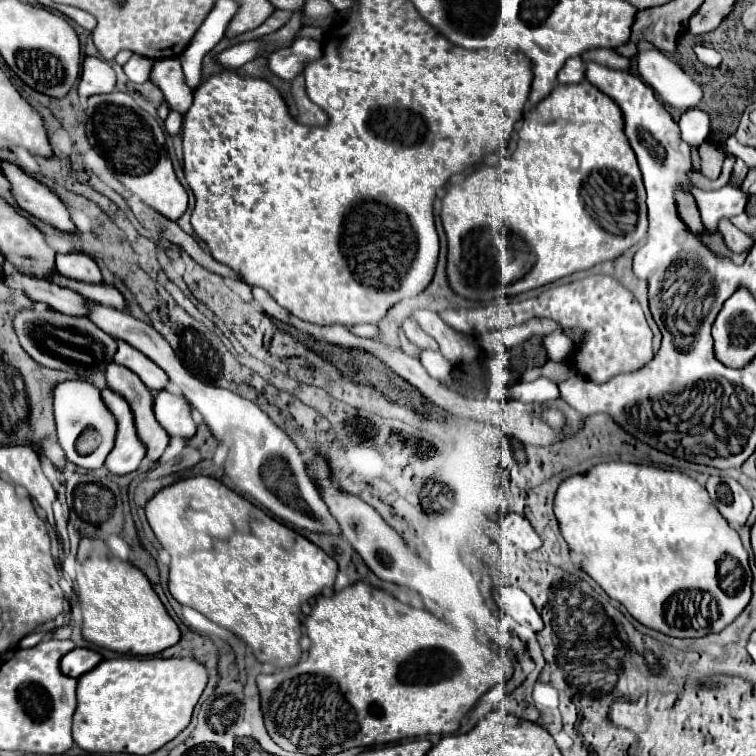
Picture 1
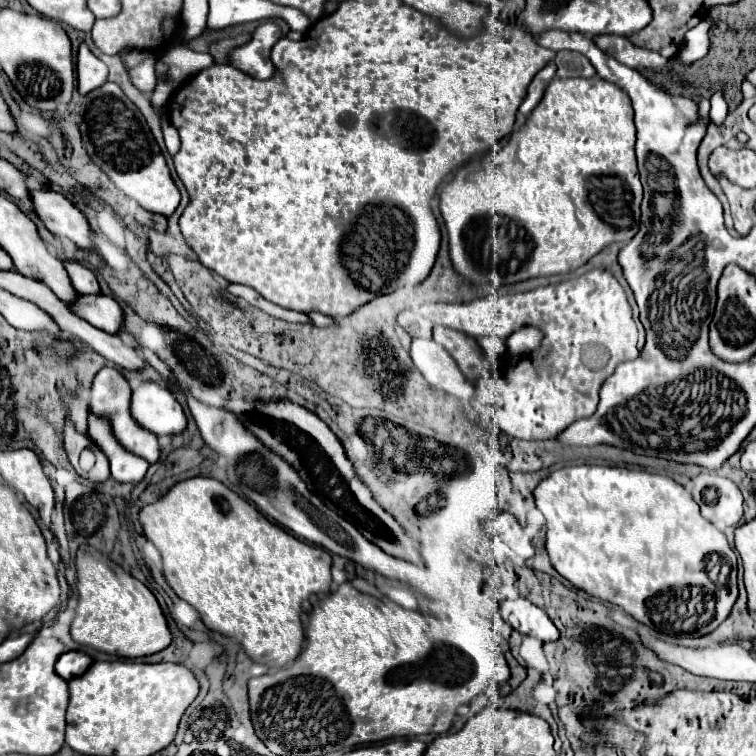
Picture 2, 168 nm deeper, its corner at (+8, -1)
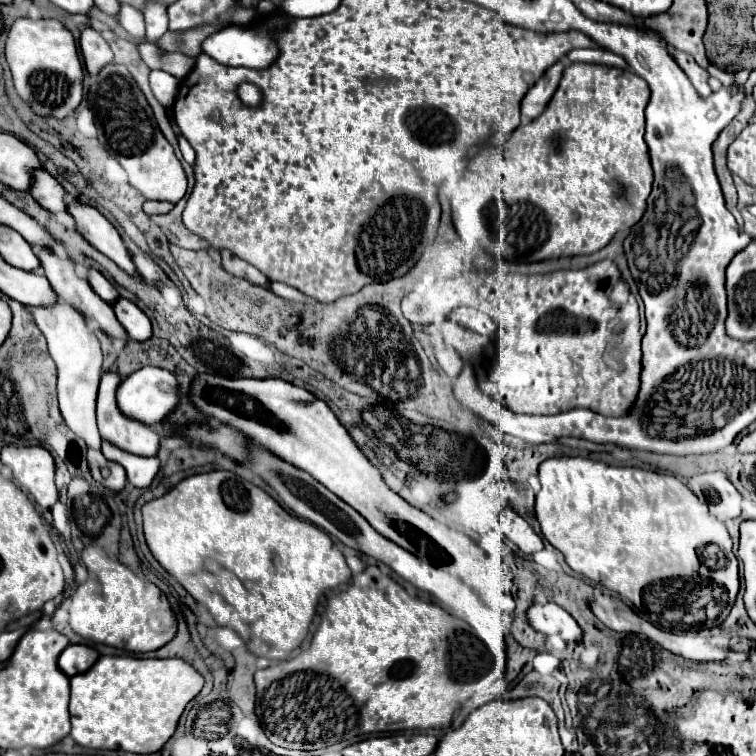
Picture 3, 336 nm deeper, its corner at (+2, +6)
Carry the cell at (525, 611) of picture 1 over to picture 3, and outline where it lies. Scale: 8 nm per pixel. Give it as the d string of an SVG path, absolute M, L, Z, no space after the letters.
M534 603L528 609L530 625L544 635L558 635L566 643L582 643L582 629L576 619L556 603Z

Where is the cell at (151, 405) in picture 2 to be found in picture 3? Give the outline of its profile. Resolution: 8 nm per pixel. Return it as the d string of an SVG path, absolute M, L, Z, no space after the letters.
M142 367L140 371L134 371L132 375L124 377L116 391L116 403L118 409L136 421L142 421L146 425L162 423L170 411L178 405L178 381L176 377L160 367Z

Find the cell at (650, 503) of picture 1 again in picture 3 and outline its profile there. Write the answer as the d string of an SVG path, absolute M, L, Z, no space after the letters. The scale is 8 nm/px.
M554 457L554 459L546 459L544 463L540 463L538 467L538 477L542 483L542 489L536 495L536 519L542 527L544 537L558 549L564 553L566 563L580 575L602 583L604 587L620 593L624 599L628 599L634 607L634 611L638 611L638 615L642 615L642 619L646 619L648 623L654 623L654 627L662 627L662 631L670 631L670 633L700 633L712 627L722 625L722 621L728 617L738 587L740 587L740 579L738 579L738 559L732 553L732 539L724 527L722 521L718 521L716 517L712 517L708 513L706 503L702 503L682 481L678 481L672 475L662 475L662 473L654 473L654 471L642 471L642 469L634 469L634 467L612 467L606 465L602 461L592 461L592 459L584 459L584 457Z

